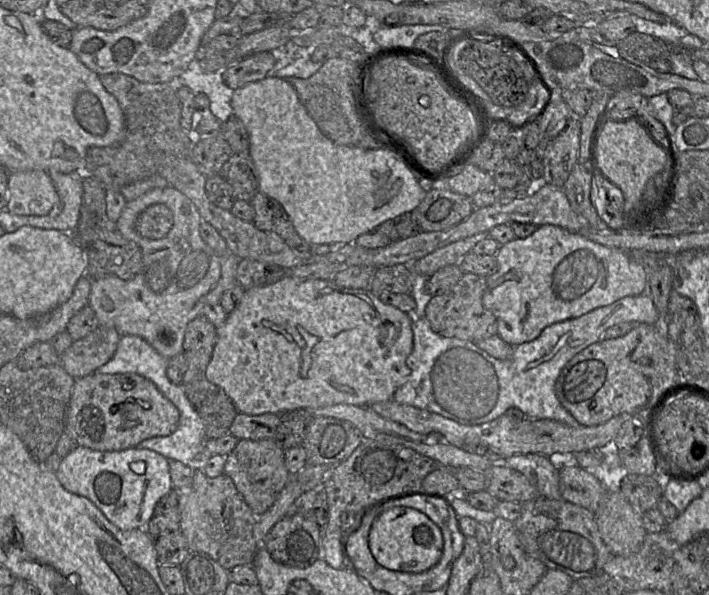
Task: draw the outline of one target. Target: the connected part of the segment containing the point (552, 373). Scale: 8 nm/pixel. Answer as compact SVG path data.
M648 293L621 298L607 306L592 310L580 317L568 319L546 327L533 341L513 348L511 358L498 360L480 349L474 342L446 338L436 334L429 321L412 315L413 350L406 360L411 370L408 380L394 393L393 399L404 405L434 412L464 425L478 425L504 415L509 408L520 409L527 419L547 419L570 426L582 426L563 407L557 398L555 386L565 365L589 345L598 342L611 326L622 322L660 325L660 313Z

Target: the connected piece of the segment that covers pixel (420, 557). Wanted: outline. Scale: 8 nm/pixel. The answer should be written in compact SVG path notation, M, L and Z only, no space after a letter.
M393 507L373 522L369 549L382 567L407 573L421 573L438 563L443 553L442 530L424 513L409 507Z

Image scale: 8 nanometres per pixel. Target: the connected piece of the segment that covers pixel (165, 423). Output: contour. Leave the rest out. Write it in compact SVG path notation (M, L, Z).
M94 372L93 374L75 379L71 399L66 410L65 432L68 432L76 441L78 446L87 447L98 451L121 451L129 448L137 447L142 441L156 436L168 436L172 434L178 427L180 413L178 408L156 387L149 379L136 373L118 373L118 374L101 374Z

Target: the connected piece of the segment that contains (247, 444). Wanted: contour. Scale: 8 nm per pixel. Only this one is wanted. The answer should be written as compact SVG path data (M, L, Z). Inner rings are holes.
M274 439L239 440L226 456L224 474L229 476L245 502L257 516L263 515L275 502L292 475L285 466L285 450Z

